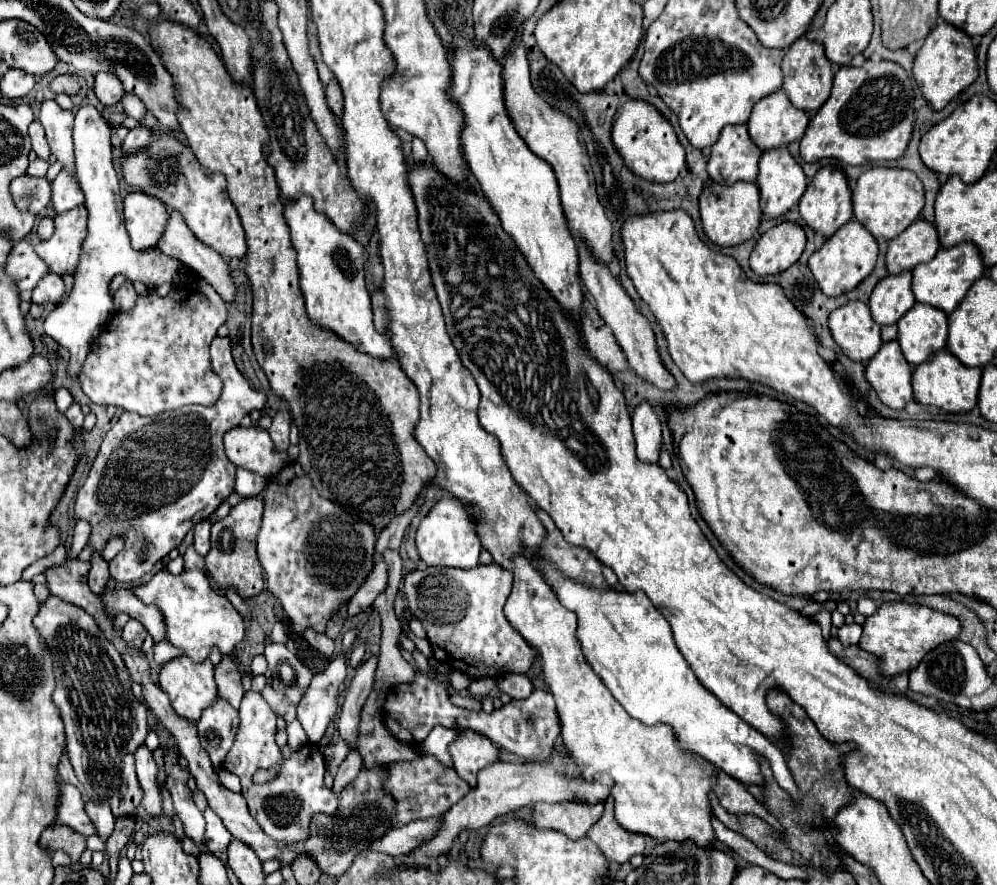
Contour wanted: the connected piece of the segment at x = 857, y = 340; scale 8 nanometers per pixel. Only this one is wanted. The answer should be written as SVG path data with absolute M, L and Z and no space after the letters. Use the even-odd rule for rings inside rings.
M851 301L839 309L835 309L829 315L829 329L833 333L833 339L841 347L841 351L853 359L853 361L867 361L871 359L879 347L881 347L881 325L871 319L871 309L863 301Z

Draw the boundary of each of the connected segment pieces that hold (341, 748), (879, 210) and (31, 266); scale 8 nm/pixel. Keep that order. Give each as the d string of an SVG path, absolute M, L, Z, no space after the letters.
M342 739L327 746L332 746L332 752L327 756L327 770L335 776L339 766L347 756L349 746Z
M873 167L865 171L857 187L853 191L853 213L855 219L873 235L895 239L901 235L915 219L919 219L921 209L925 205L923 183L907 169L889 169L889 167Z
M17 241L7 259L7 275L15 279L19 291L33 291L37 281L47 273L47 265L27 241Z

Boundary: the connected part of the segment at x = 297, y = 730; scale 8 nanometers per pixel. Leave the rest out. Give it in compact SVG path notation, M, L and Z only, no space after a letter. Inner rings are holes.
M297 719L287 723L286 732L288 736L287 745L292 751L297 751L308 743L307 735Z

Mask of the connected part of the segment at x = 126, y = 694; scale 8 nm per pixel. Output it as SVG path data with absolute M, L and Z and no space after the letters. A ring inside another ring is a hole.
M53 595L39 605L33 625L53 655L53 673L57 675L53 703L57 703L65 723L67 751L79 783L89 791L89 799L109 803L117 819L121 815L135 817L143 791L137 783L133 753L145 741L149 729L147 709L133 697L131 677L121 653L101 635L91 615Z

